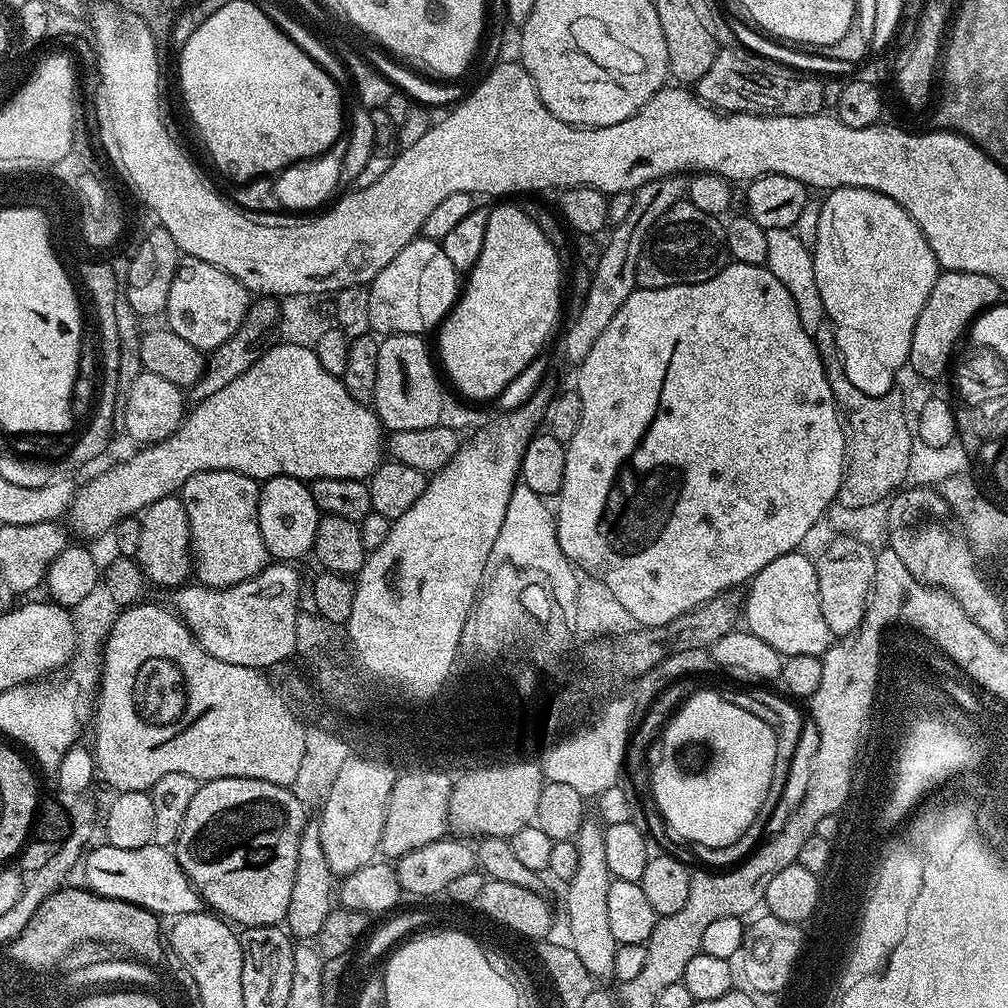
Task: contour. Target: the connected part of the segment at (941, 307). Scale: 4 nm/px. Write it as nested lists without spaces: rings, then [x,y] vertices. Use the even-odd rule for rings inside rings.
[[[941,271],[940,277],[934,282],[934,290],[930,290],[930,298],[926,298],[926,306],[922,306],[922,314],[918,314],[918,326],[914,326],[914,338],[910,342],[910,354],[908,364],[920,376],[932,380],[940,376],[953,363],[952,351],[956,343],[969,331],[970,325],[981,313],[986,312],[993,305],[999,305],[1002,300],[1002,289],[994,278],[986,278],[986,274],[974,274],[973,272]]]

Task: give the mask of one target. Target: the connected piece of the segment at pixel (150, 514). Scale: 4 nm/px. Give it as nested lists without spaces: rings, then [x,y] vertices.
[[[179,495],[158,498],[150,507],[144,509],[139,517],[140,533],[135,561],[144,572],[144,579],[149,585],[157,584],[160,588],[175,590],[187,583],[194,572],[192,555],[192,535],[186,518],[184,502]]]

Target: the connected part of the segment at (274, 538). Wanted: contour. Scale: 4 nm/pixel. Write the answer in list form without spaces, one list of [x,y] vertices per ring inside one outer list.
[[[275,476],[260,484],[258,526],[262,530],[262,542],[266,542],[266,550],[273,561],[297,562],[304,555],[309,555],[314,546],[314,534],[318,534],[321,515],[312,497],[312,489],[305,481]]]

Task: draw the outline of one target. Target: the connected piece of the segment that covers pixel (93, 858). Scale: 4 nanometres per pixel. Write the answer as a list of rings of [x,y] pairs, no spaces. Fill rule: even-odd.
[[[101,842],[96,849],[89,849],[84,856],[85,885],[99,896],[125,900],[155,912],[161,918],[175,918],[201,911],[202,897],[192,885],[192,879],[182,870],[172,848],[151,843],[138,850],[122,850],[118,846]]]

